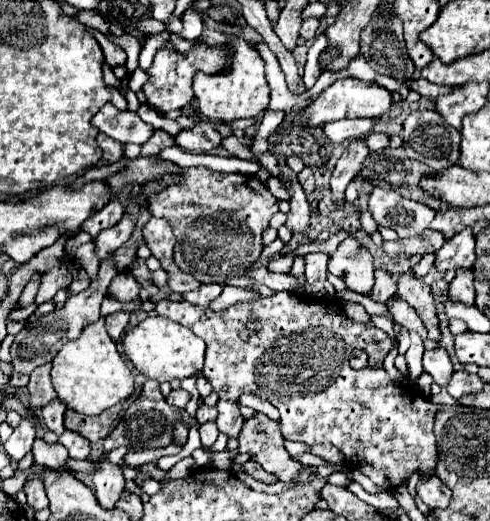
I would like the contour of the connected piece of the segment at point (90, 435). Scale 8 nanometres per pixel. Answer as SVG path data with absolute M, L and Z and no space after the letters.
M121 403L103 411L99 417L87 417L87 415L79 415L77 411L67 409L65 411L65 429L83 435L85 439L89 439L91 443L105 439L113 427L113 421L117 417L121 409Z

